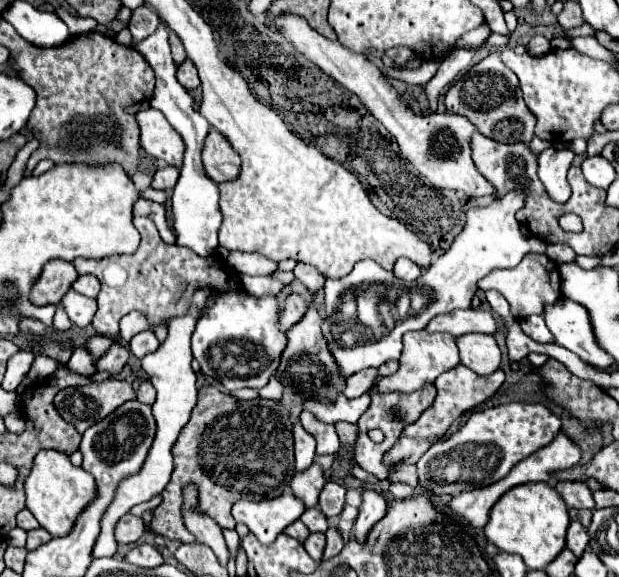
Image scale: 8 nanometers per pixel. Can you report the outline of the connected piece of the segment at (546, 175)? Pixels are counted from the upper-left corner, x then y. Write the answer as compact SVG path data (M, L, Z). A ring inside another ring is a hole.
M548 147L538 155L538 177L544 183L548 195L556 203L566 203L570 197L570 185L566 173L576 153L570 147Z

